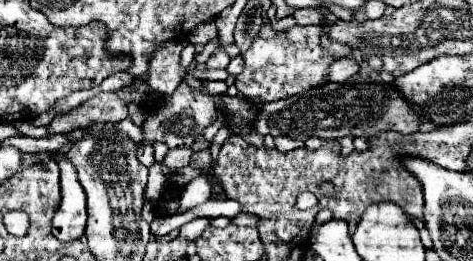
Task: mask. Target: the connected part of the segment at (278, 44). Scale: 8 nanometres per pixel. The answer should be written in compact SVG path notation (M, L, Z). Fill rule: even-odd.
M263 26L255 36L251 48L243 54L245 68L237 76L237 90L251 102L281 100L307 88L327 82L327 68L333 58L319 44L319 26L293 26L285 32L275 32L271 26Z

